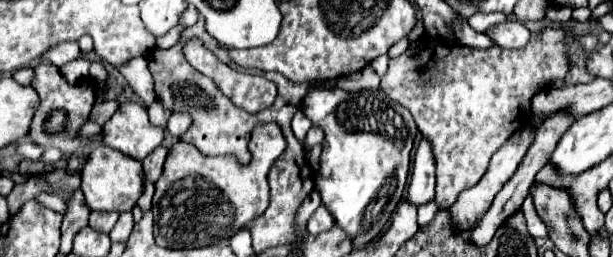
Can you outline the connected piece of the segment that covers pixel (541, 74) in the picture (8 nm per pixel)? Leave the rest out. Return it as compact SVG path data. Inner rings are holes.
M553 26L553 28L545 28L539 36L533 34L531 42L525 46L525 48L519 48L519 50L507 50L507 48L499 48L499 46L493 46L493 48L487 48L487 50L479 50L479 48L467 48L467 46L447 46L447 44L441 44L441 42L423 42L419 40L421 44L421 52L415 52L413 46L415 42L409 44L409 50L397 58L393 58L389 62L389 70L387 74L381 78L381 88L383 92L393 100L393 102L399 102L403 108L407 108L411 114L413 114L413 120L419 128L419 132L431 140L433 144L433 152L435 152L435 162L437 162L437 192L435 192L435 202L439 204L439 208L449 208L455 204L455 198L459 198L459 194L471 186L475 186L481 176L485 174L487 166L489 166L489 160L491 156L507 142L507 138L519 130L523 124L529 124L531 120L531 110L529 110L529 100L535 92L547 88L549 84L553 84L553 80L557 78L565 78L567 74L567 68L569 68L569 62L567 62L567 46L565 46L565 28L561 26Z

